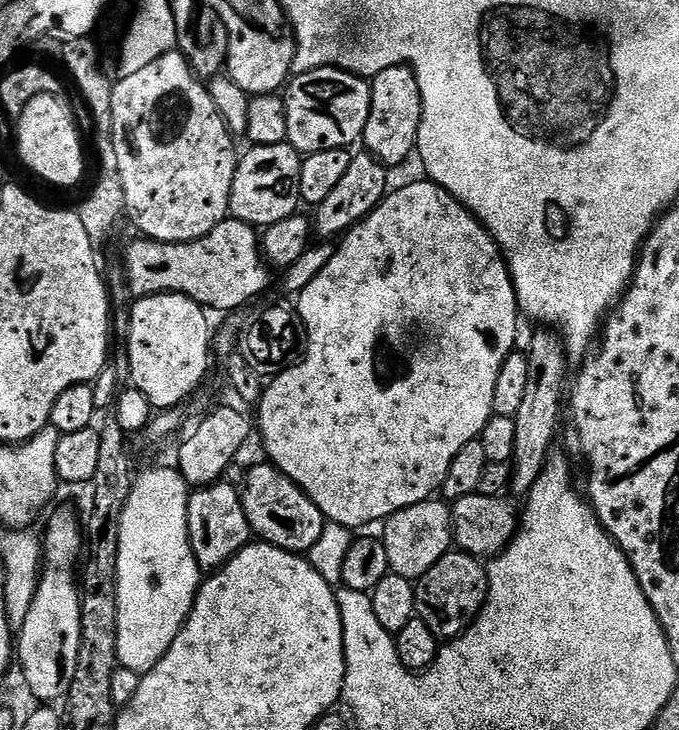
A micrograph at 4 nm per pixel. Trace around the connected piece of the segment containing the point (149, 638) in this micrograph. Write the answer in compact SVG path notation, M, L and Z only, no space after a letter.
M175 467L152 468L135 477L125 506L123 523L120 525L119 663L141 674L158 666L166 650L170 650L174 638L178 638L178 634L184 629L202 583L202 573L196 564L188 537L189 495L188 483Z

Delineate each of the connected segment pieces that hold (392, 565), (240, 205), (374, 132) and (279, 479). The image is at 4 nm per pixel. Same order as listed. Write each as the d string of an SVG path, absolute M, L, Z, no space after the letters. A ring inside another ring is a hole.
M443 499L423 500L406 510L398 510L383 521L382 539L386 546L386 558L389 569L395 575L410 581L417 581L438 558L445 556L453 547L452 510Z
M287 142L274 146L257 144L249 147L249 152L239 157L234 174L234 182L230 190L228 211L231 219L241 220L263 230L274 222L282 222L282 218L297 215L301 207L300 169L301 153L294 145Z
M394 64L390 68L381 68L371 77L372 101L370 118L366 118L366 130L362 144L367 151L378 157L389 169L395 170L399 164L413 159L418 142L418 130L424 120L422 114L422 94L418 78L411 67Z
M270 462L256 464L247 469L247 476L242 485L244 509L253 533L263 543L273 544L287 552L307 554L322 538L326 523L322 510L293 482L289 476L282 474Z

